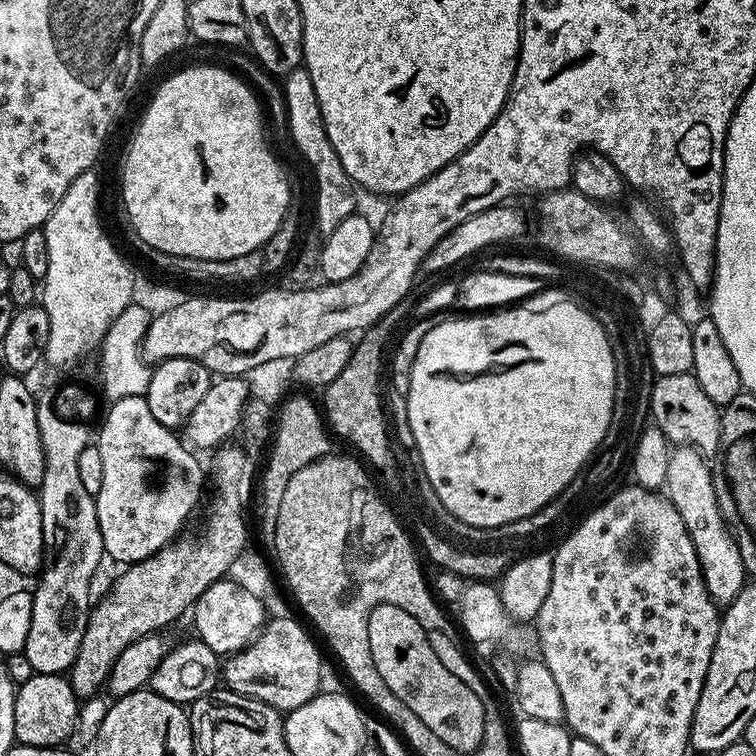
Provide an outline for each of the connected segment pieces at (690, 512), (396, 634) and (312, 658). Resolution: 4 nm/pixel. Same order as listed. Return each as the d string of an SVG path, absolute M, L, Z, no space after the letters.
M676 446L671 451L672 456L667 457L668 469L662 481L663 487L668 487L668 499L672 501L674 510L682 514L682 522L686 522L686 530L696 547L706 590L717 605L727 606L744 588L746 573L735 535L720 513L713 469L712 472L708 469L708 464L704 461L707 460L705 453L697 448Z
M380 608L372 618L369 642L378 674L382 674L386 686L390 686L390 690L426 724L429 733L440 738L453 753L475 753L484 733L484 703L474 690L470 690L470 686L466 686L466 682L462 682L462 678L450 674L450 670L442 666L438 654L434 654L430 633L418 626L417 619L404 615L396 608Z
M288 616L269 619L251 644L247 644L241 652L231 653L223 661L223 683L231 691L266 702L284 714L310 702L322 688L320 652L308 637L309 629L305 628Z

